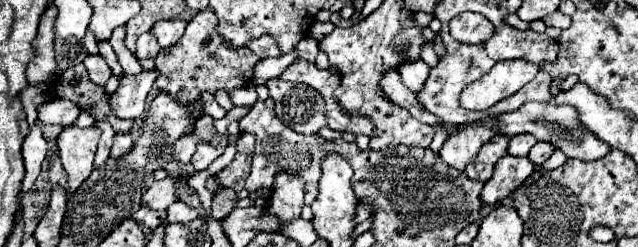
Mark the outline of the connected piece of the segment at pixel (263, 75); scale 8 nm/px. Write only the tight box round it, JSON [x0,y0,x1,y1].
[252,51,298,85]

